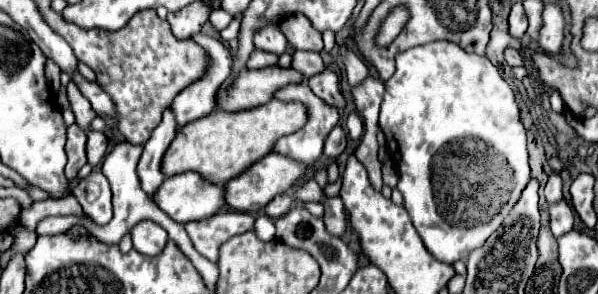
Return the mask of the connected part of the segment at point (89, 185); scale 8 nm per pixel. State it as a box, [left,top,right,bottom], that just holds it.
[74,170,112,224]

